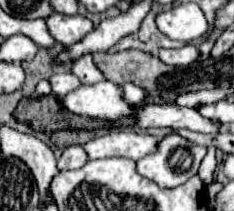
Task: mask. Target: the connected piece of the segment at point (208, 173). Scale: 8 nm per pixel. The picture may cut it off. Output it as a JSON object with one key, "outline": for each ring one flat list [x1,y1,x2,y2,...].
{"outline":[[209,149,207,151,207,155,205,155,205,159,201,161,201,167,199,167,199,177,201,177,201,181,205,183,205,185,209,185,211,181,213,181,213,177,215,177,215,169,217,169,217,161,215,161,215,149]]}

